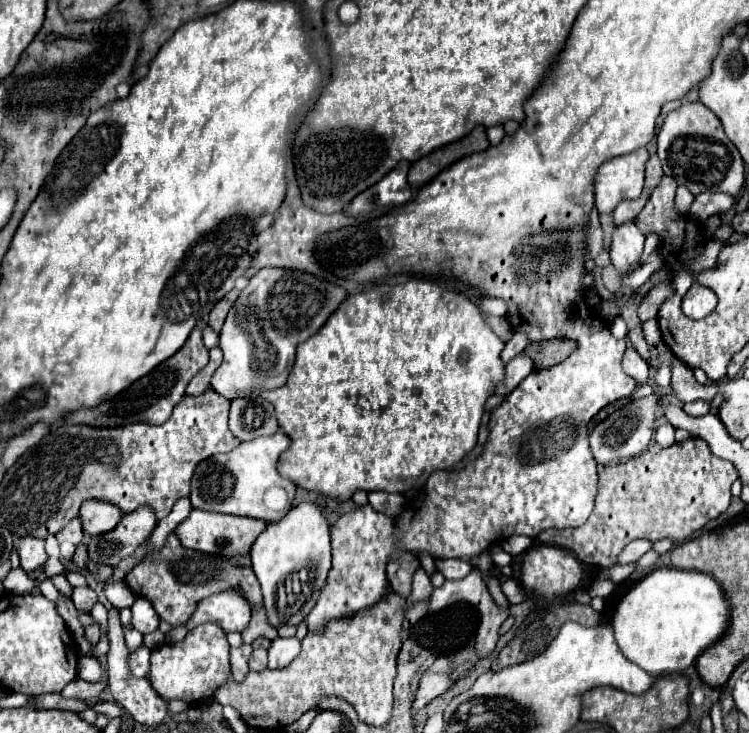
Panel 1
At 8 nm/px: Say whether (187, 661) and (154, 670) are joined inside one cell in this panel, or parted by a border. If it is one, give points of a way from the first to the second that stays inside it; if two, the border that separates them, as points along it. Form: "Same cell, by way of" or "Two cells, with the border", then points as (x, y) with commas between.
Same cell, by way of (172, 668)

